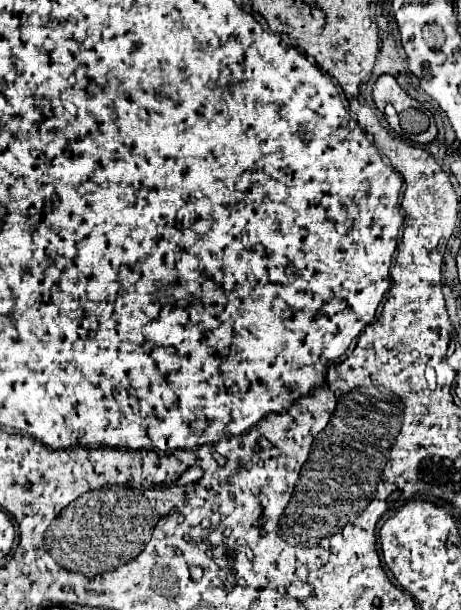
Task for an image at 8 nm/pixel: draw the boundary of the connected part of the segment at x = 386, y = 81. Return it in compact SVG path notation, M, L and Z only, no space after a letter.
M381 75L375 81L375 85L373 85L373 101L375 101L375 105L377 105L379 111L383 111L385 105L391 103L397 113L401 113L407 107L407 103L419 103L411 95L407 95L399 87L399 83L395 81L395 77L391 77L391 75Z

